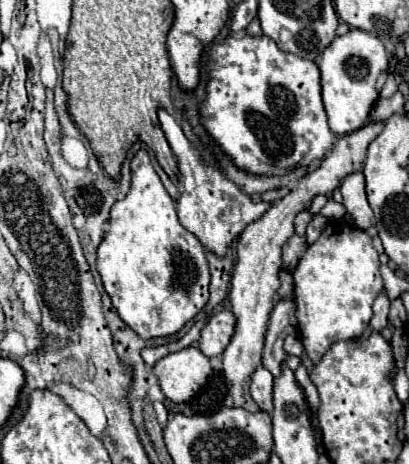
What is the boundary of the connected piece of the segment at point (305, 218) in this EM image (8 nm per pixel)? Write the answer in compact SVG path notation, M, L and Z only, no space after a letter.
M309 207L299 212L294 220L295 233L300 236L305 236L307 225L313 217L314 215L309 212Z

